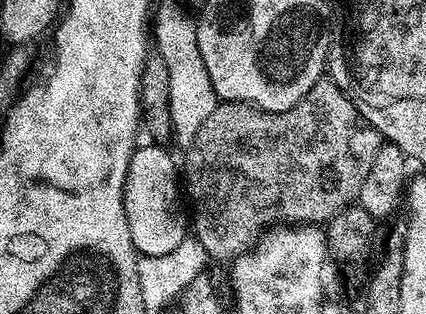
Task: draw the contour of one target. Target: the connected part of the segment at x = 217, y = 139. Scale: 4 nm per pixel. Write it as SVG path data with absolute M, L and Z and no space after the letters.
M321 78L293 108L285 112L264 112L254 104L239 102L217 103L210 118L206 118L206 122L202 122L198 134L187 145L188 153L184 156L184 164L182 160L182 180L185 185L188 183L188 196L192 199L191 231L196 240L205 247L213 261L232 262L237 257L244 256L261 239L260 231L267 224L276 224L275 226L323 225L331 219L330 212L335 211L340 204L344 204L344 200L352 200L352 192L356 192L356 188L360 188L360 180L366 182L366 174L370 174L370 170L374 166L374 154L378 154L381 143L380 132L362 119L360 109L348 99L346 93L331 78Z

